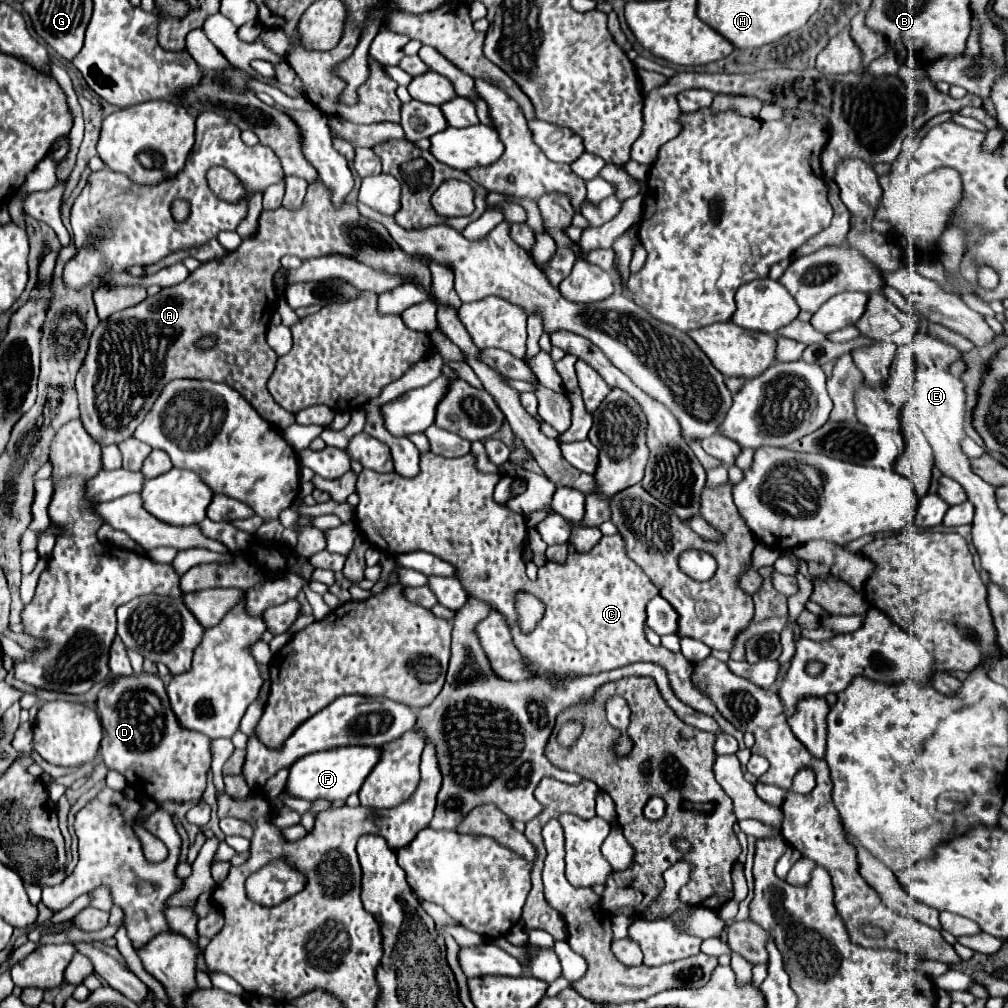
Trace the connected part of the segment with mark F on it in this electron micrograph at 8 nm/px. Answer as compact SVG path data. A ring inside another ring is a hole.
M349 746L349 748L333 748L329 752L315 752L301 760L297 760L289 768L289 778L285 784L285 792L293 798L303 800L347 800L351 794L359 792L363 780L373 770L379 760L379 748L365 748L365 746Z

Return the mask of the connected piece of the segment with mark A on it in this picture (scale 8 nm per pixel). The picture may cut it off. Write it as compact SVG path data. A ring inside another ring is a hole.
M321 182L311 184L307 188L303 208L299 208L297 212L289 212L287 208L261 212L259 232L255 238L243 240L237 250L227 252L223 258L201 264L181 284L163 288L157 296L147 296L141 304L133 308L125 308L109 316L95 328L89 342L85 364L81 366L81 372L77 374L77 386L75 386L79 394L81 422L85 420L83 424L85 430L101 446L119 444L121 440L131 438L133 428L141 424L141 420L145 418L145 412L149 412L149 408L161 394L161 388L175 378L199 378L199 380L223 382L231 386L233 390L241 392L241 396L273 426L279 426L283 430L289 424L293 424L295 422L293 414L285 412L279 404L275 404L273 396L267 390L267 382L271 374L275 372L275 364L279 358L265 342L267 326L277 308L273 272L281 268L279 260L285 254L293 254L293 256L299 256L301 260L307 260L307 258L327 256L329 252L349 252L349 256L357 256L361 262L373 268L389 270L389 272L405 272L405 270L417 272L417 276L425 280L425 290L429 292L429 284L431 284L429 268L417 268L417 262L409 254L401 252L397 244L393 244L391 236L385 232L381 224L365 220L359 214L359 210L347 202L345 202L345 208L333 208L333 204L329 204L329 194L325 192L325 186ZM207 334L217 334L219 338L217 346L211 350L197 350L195 342Z

